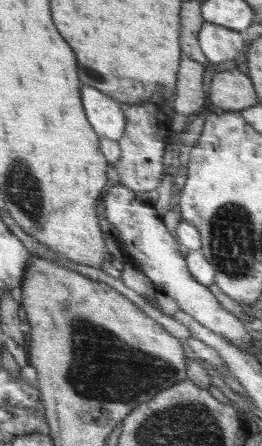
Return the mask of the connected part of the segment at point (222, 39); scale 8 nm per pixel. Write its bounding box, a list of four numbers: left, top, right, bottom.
[199,21,245,65]

